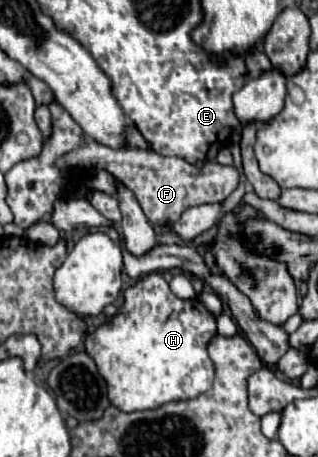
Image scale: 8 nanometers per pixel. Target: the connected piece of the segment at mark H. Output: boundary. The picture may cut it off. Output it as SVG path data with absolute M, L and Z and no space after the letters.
M151 273L147 277L143 277L139 283L135 283L133 287L129 287L125 291L125 303L123 307L117 311L117 315L109 321L109 323L103 323L99 329L95 329L93 333L89 333L87 341L85 341L85 349L89 353L89 357L95 361L99 373L103 375L103 379L107 381L107 389L109 389L109 401L111 405L115 405L117 409L121 411L139 411L139 409L157 409L159 405L165 405L165 403L171 403L171 401L189 401L189 399L195 399L199 397L201 393L209 391L211 389L211 383L213 383L213 377L215 377L215 369L213 369L213 363L209 359L209 353L207 353L207 345L209 341L217 335L217 325L215 325L215 317L205 309L205 305L199 301L199 299L179 299L171 293L167 281L163 279L161 273Z

